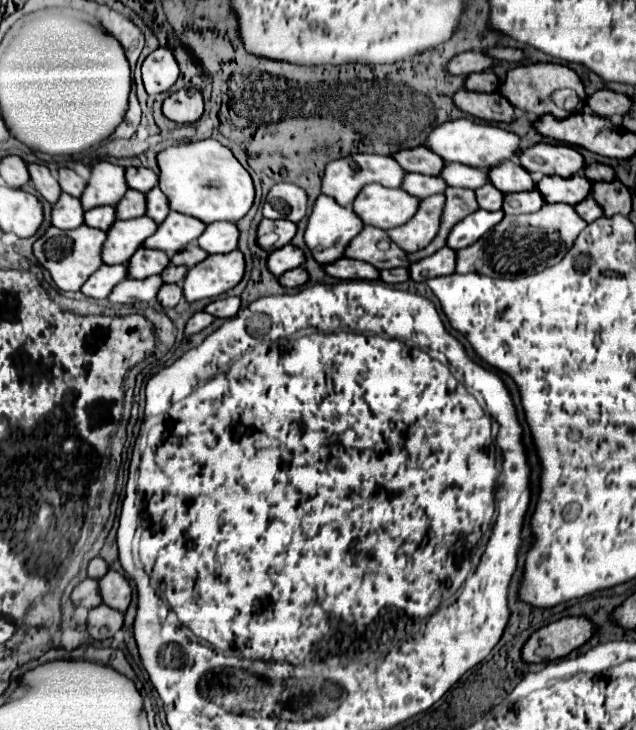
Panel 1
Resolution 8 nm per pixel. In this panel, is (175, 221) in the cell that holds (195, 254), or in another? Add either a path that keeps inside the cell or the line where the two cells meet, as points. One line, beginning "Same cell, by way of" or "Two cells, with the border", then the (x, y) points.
Two cells, with the border (171, 257), (173, 256), (173, 253), (180, 252), (180, 250), (184, 249), (188, 244), (195, 242)

